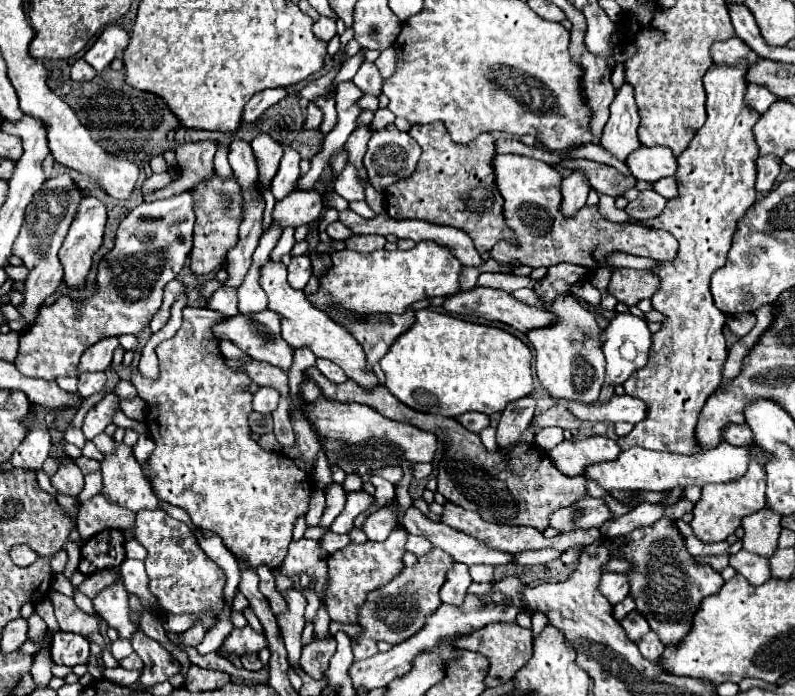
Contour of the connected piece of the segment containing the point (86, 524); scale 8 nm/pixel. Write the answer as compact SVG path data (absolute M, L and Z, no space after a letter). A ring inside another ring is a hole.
M99 493L79 505L77 531L85 541L105 529L121 529L123 533L133 533L133 521L133 511L119 507L117 503L109 501L103 493Z

